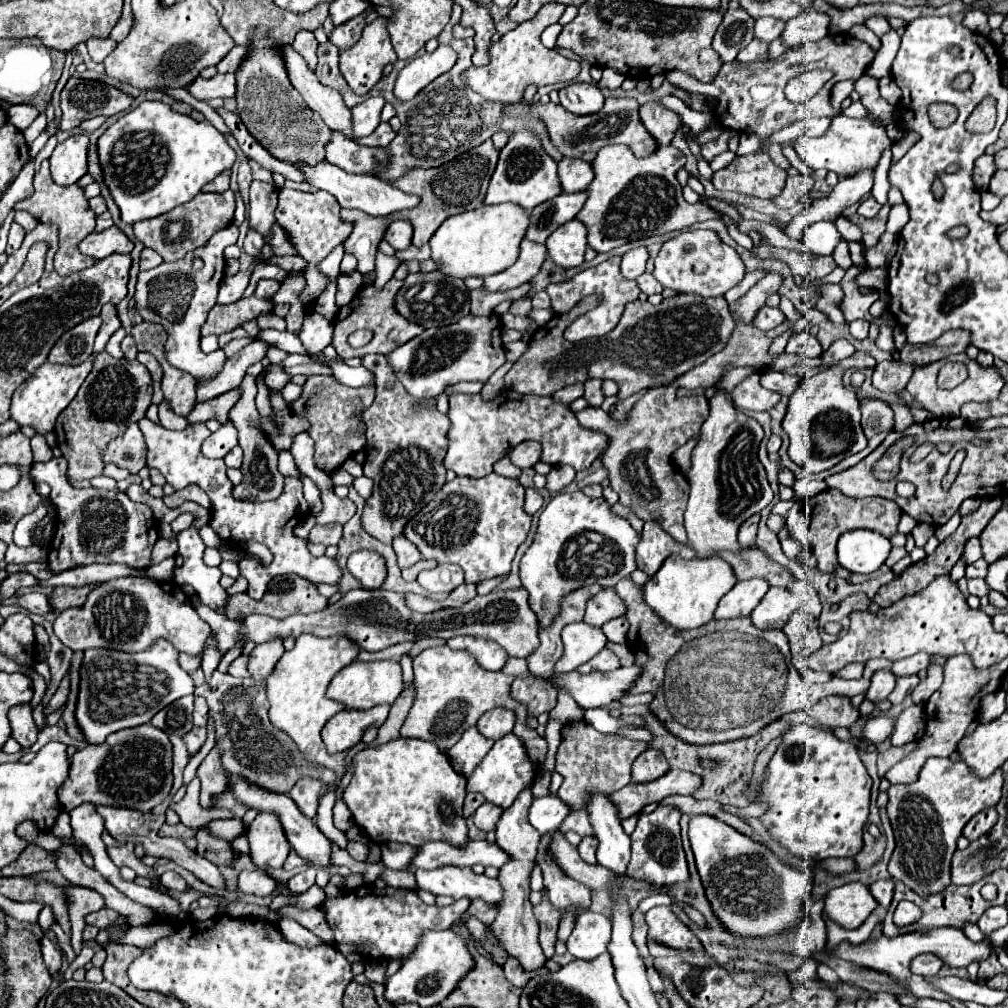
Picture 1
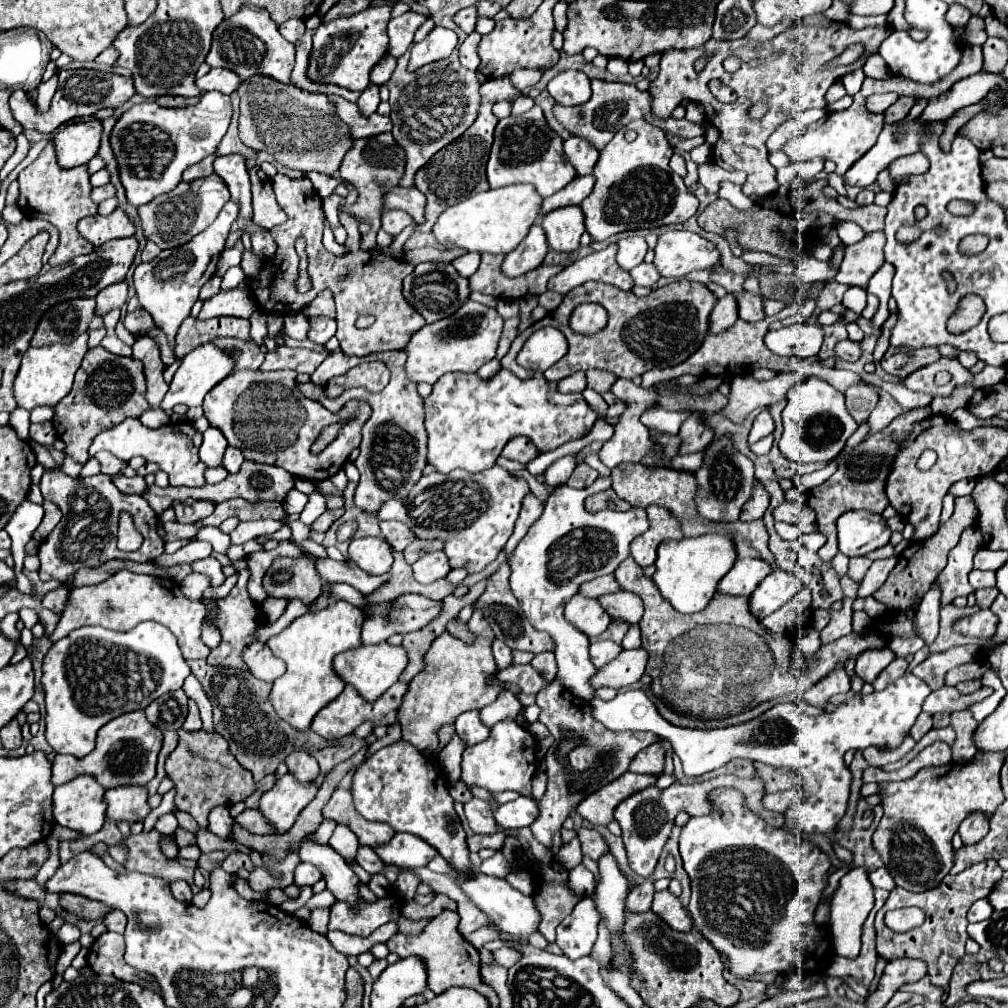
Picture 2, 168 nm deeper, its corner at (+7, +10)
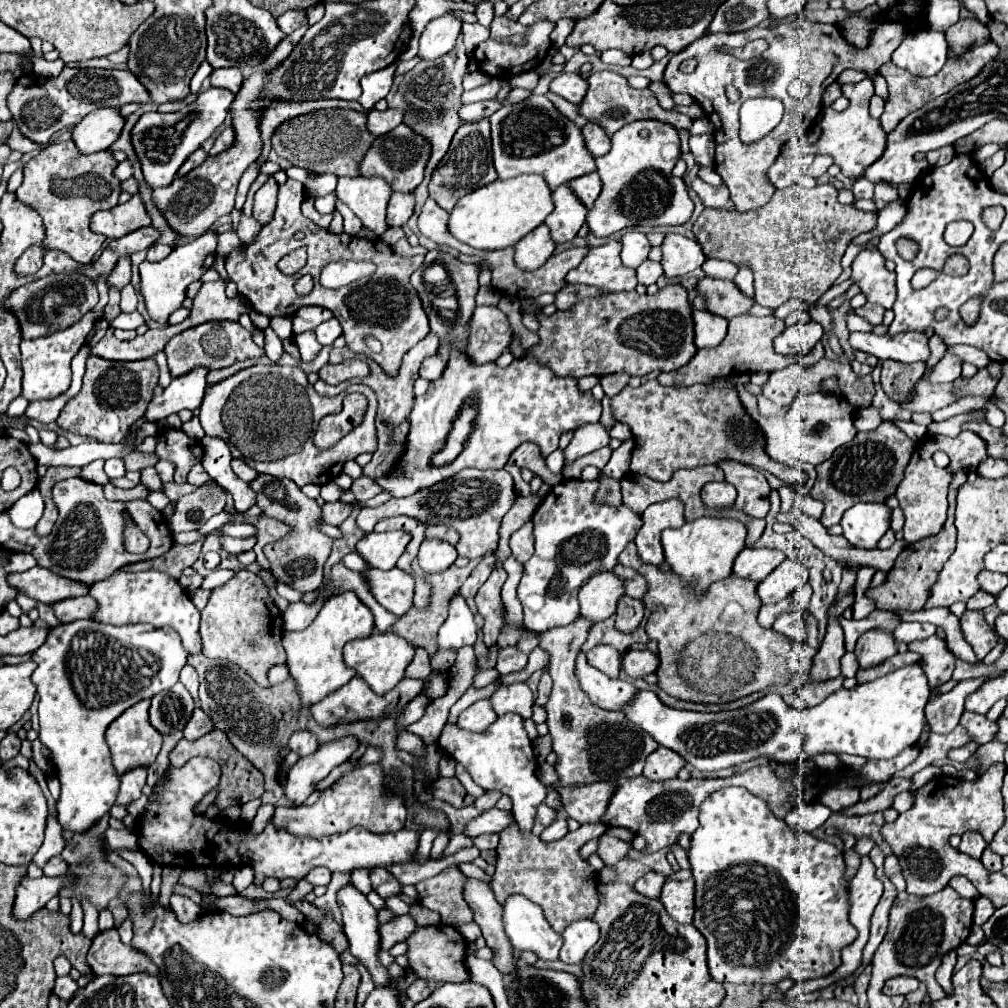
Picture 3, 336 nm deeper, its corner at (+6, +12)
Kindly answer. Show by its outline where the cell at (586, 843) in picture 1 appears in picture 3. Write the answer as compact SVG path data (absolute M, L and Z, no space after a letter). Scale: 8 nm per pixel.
M600 836L600 844L598 844L598 856L604 860L606 866L612 866L616 864L618 860L626 858L628 856L628 850L632 848L630 842L624 842L620 838L614 838L614 836Z

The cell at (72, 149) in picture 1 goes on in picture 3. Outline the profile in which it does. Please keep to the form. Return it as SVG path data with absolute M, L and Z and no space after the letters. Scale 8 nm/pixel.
M118 108L94 110L82 120L82 124L74 126L72 140L78 150L86 154L108 150L118 140L124 122L126 120Z

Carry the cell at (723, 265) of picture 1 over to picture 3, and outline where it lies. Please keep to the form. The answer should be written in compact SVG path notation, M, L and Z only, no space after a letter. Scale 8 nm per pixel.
M666 234L662 242L662 252L664 252L662 268L664 268L664 276L668 278L680 278L700 268L706 260L696 240L680 236L680 234Z

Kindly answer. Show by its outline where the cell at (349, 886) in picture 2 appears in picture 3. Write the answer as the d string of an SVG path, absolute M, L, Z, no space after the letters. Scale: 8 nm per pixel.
M346 884L340 892L338 892L338 906L342 910L342 916L344 916L344 934L348 938L348 944L350 944L350 954L370 972L372 976L372 982L376 986L392 986L392 978L388 974L388 968L380 964L378 960L378 952L380 952L380 936L378 936L378 928L380 928L380 922L378 922L378 912L374 910L374 906L366 900L364 894L360 894L352 884Z

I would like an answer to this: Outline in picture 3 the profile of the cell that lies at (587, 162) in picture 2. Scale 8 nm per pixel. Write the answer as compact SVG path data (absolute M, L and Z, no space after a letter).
M588 122L582 128L582 134L586 138L586 146L592 152L592 156L604 156L610 152L610 138L606 136L606 132L598 124Z

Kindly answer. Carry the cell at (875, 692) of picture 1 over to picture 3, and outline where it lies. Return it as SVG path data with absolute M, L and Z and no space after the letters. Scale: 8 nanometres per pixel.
M868 630L858 638L854 652L858 656L860 666L870 668L870 666L876 666L876 664L884 662L886 658L894 656L898 652L898 648L896 648L896 642L890 632Z

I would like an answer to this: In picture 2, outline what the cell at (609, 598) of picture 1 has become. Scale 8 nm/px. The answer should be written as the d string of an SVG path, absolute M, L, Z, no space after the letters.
M619 590L619 594L603 594L597 600L609 616L623 618L629 624L637 624L643 616L643 602L637 594Z

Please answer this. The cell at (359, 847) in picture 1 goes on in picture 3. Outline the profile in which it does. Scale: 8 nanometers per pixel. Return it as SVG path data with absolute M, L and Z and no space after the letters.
M382 866L372 868L370 872L370 880L372 880L372 888L380 894L380 898L390 898L390 896L398 896L400 894L400 882Z

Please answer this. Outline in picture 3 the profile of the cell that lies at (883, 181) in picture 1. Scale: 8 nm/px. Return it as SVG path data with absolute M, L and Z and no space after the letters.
M902 200L890 202L884 210L880 210L878 226L874 228L874 232L860 234L851 241L851 244L866 244L872 238L880 238L880 236L888 234L890 230L894 230L904 220L904 216L906 216L906 204Z

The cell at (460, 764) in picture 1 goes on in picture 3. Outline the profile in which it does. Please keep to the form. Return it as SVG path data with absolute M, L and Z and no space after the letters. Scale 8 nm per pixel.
M490 698L478 700L472 706L468 706L460 716L458 716L458 726L470 732L482 732L496 720L496 712L492 710Z

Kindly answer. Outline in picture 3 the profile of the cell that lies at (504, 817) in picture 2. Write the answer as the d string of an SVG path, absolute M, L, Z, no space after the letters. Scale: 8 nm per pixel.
M492 808L488 812L482 812L480 816L472 818L466 826L464 826L464 834L468 838L476 838L480 834L492 834L492 832L502 832L502 828L506 828L514 818L510 816L510 812Z

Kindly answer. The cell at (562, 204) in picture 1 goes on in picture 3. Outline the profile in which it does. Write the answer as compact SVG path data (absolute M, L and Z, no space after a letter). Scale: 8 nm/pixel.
M592 172L592 174L586 174L586 176L580 176L576 180L570 182L570 188L574 190L574 194L584 202L584 206L590 210L602 190L602 182L600 182L600 176L598 172Z

